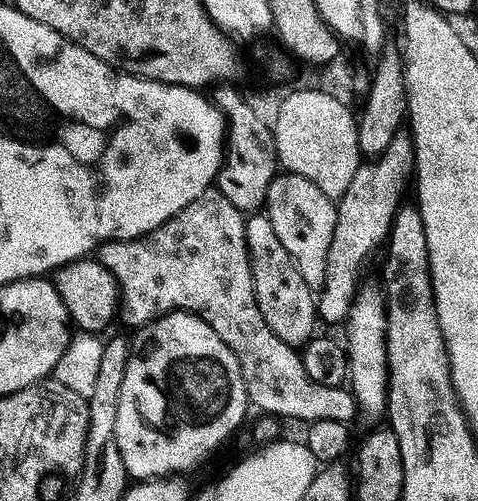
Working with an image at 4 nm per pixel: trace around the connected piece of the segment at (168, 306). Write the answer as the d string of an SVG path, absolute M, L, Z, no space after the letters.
M211 192L203 196L200 200L196 200L198 206L194 204L194 210L185 210L180 212L168 224L164 224L156 232L149 234L147 238L137 238L135 242L107 242L100 250L100 261L107 270L111 272L112 276L116 278L121 290L121 310L120 318L133 328L141 328L149 326L151 322L155 322L158 318L162 318L166 314L175 312L189 312L197 314L198 317L203 318L209 326L221 328L218 330L220 340L224 340L224 344L228 344L228 348L232 348L232 352L238 357L238 363L242 369L242 375L246 381L246 391L250 397L251 407L262 409L261 413L266 416L273 416L279 420L285 418L295 418L298 422L306 422L305 424L313 424L320 420L336 420L337 422L344 422L347 424L353 423L354 417L359 417L360 409L357 397L351 393L349 389L336 387L321 386L314 383L305 371L305 364L303 362L303 355L297 349L288 344L284 344L284 340L280 340L280 336L276 336L276 332L267 330L266 321L258 307L256 300L256 292L254 291L254 277L252 276L252 268L250 267L250 253L248 252L248 244L246 243L246 218L242 211L237 210L232 204L232 200L228 200L225 196L217 192Z

